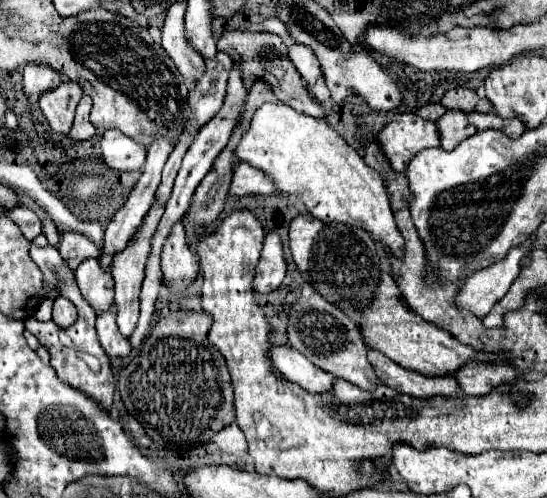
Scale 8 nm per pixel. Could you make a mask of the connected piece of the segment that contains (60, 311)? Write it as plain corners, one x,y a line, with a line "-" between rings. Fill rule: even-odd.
57,297
55,305
53,305
53,321
59,327
71,327
75,323
75,319
77,319
75,305
65,297

